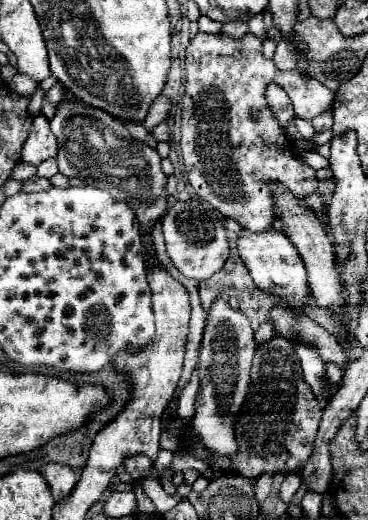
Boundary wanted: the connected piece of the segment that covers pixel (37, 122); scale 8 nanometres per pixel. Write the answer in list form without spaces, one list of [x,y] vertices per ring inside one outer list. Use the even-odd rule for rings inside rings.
[[[36,115],[32,119],[32,127],[28,133],[28,139],[22,147],[22,161],[40,165],[48,157],[56,157],[56,137],[50,130],[50,120],[44,115]]]

